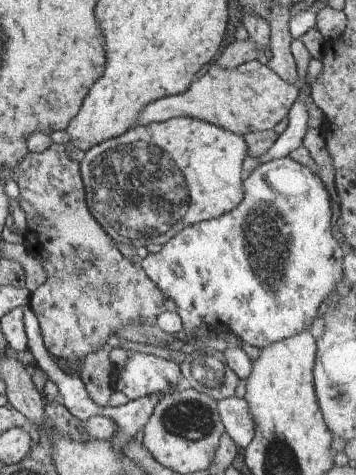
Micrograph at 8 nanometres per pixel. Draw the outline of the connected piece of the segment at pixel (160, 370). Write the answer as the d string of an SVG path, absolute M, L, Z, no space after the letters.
M132 352L113 378L113 390L122 390L129 401L166 392L170 386L185 383L179 365L172 359L140 352Z

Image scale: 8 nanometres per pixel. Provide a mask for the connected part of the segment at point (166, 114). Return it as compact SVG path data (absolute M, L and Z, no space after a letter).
M258 60L236 68L222 68L213 63L210 70L202 78L194 79L185 92L146 104L132 127L150 126L152 122L164 122L175 117L193 117L244 136L249 131L274 129L288 117L299 96L299 90L297 84L284 82L267 64Z

